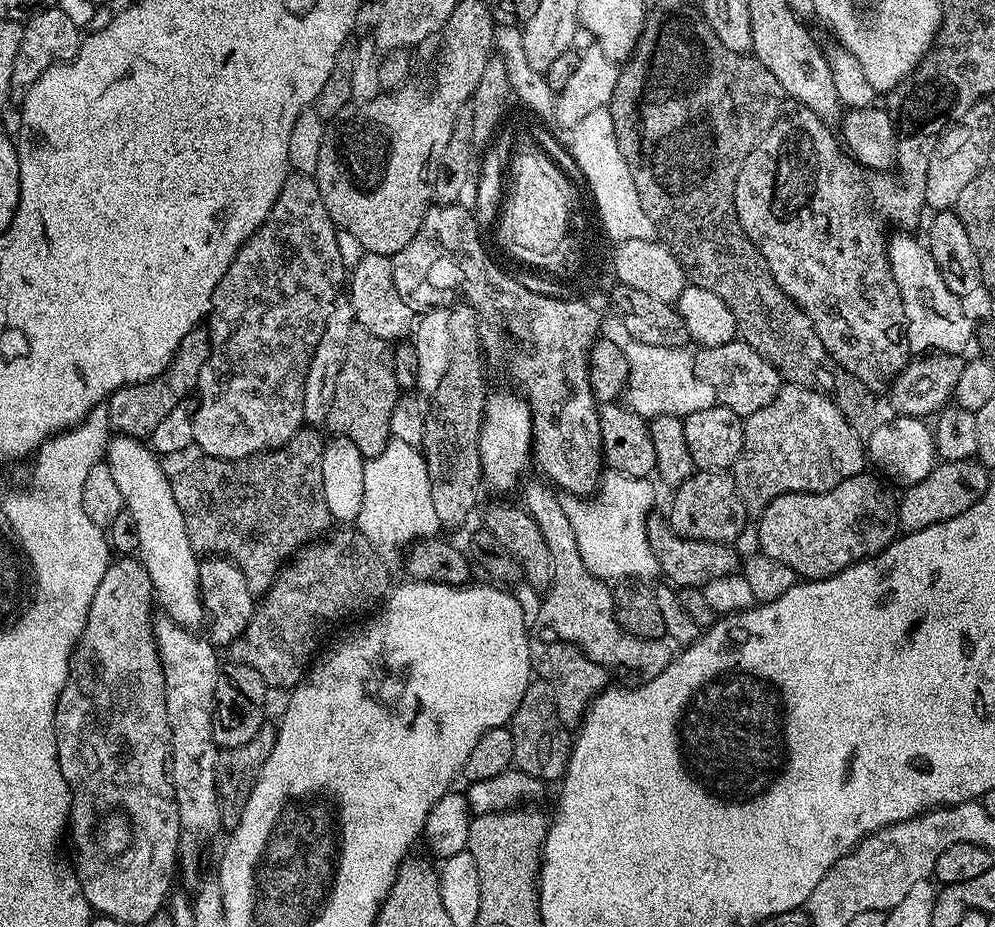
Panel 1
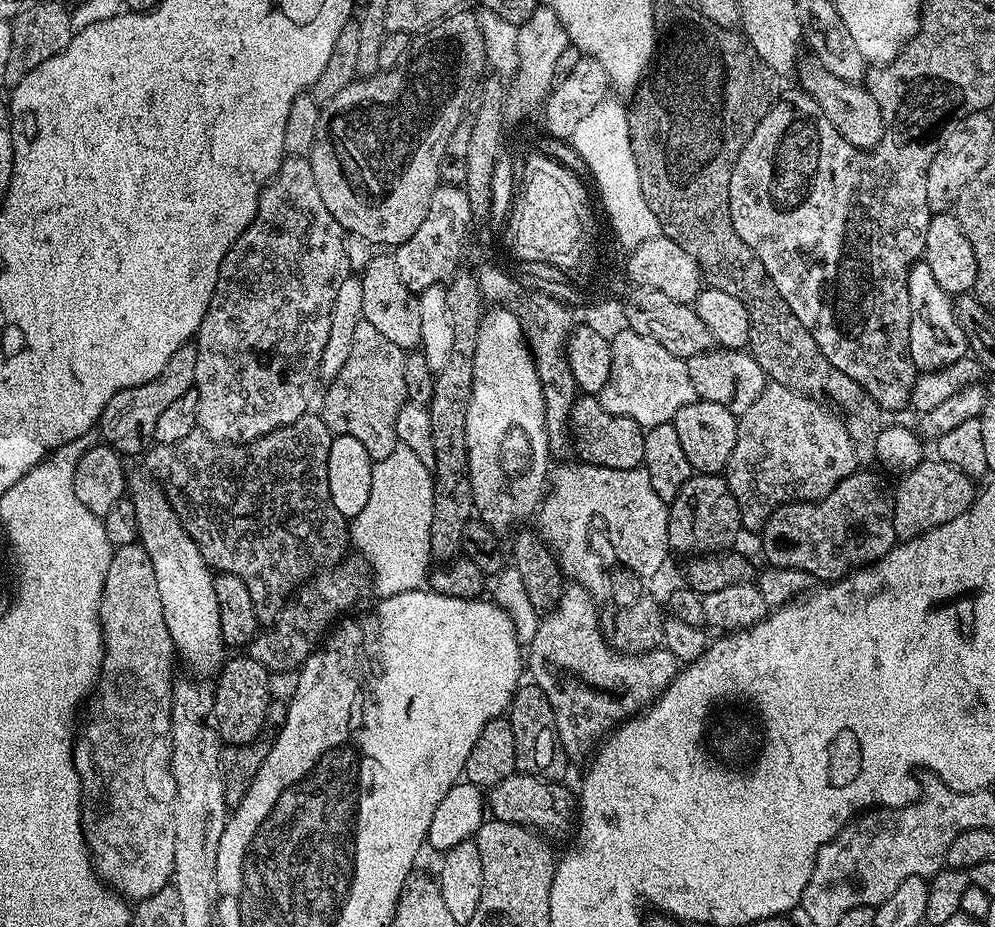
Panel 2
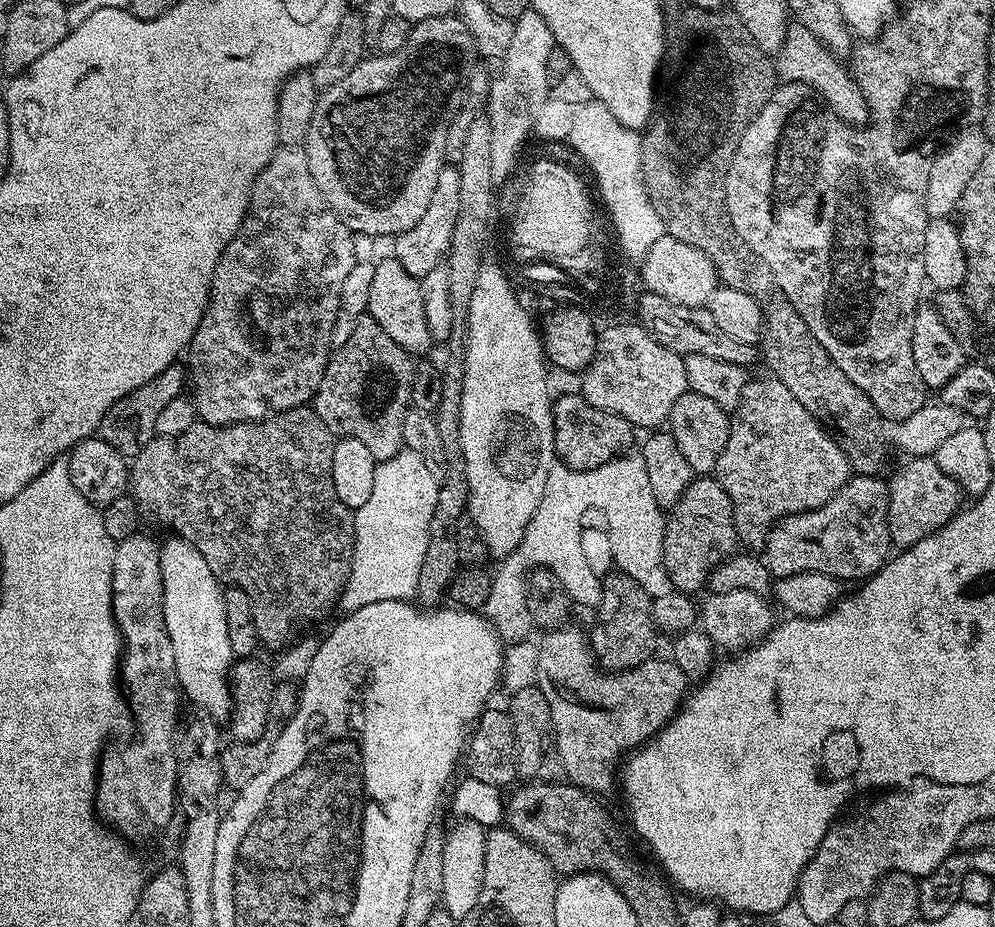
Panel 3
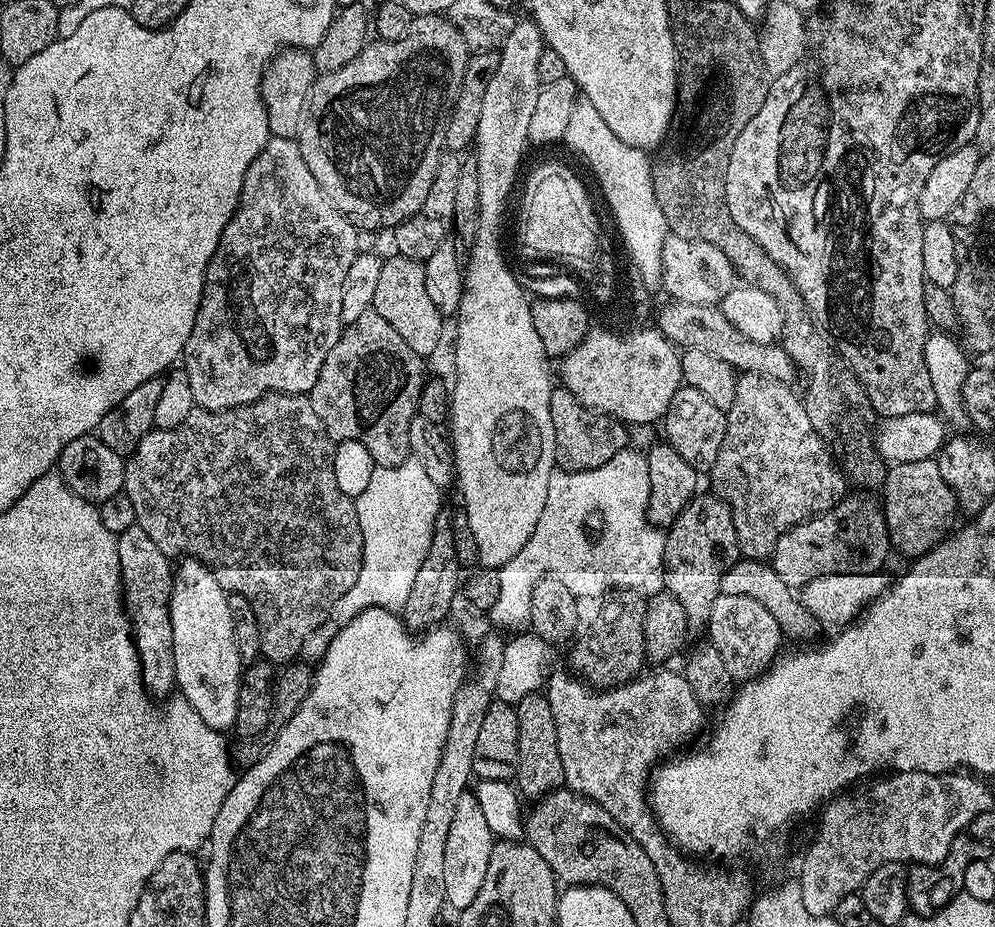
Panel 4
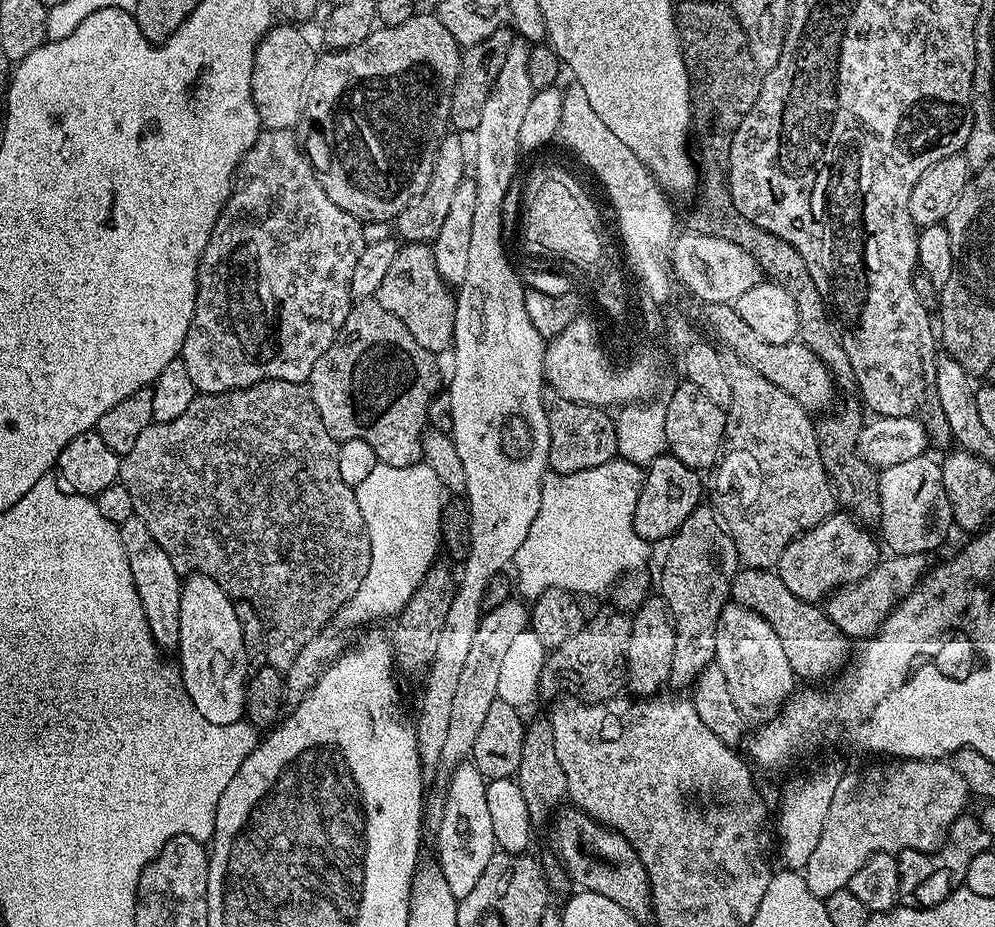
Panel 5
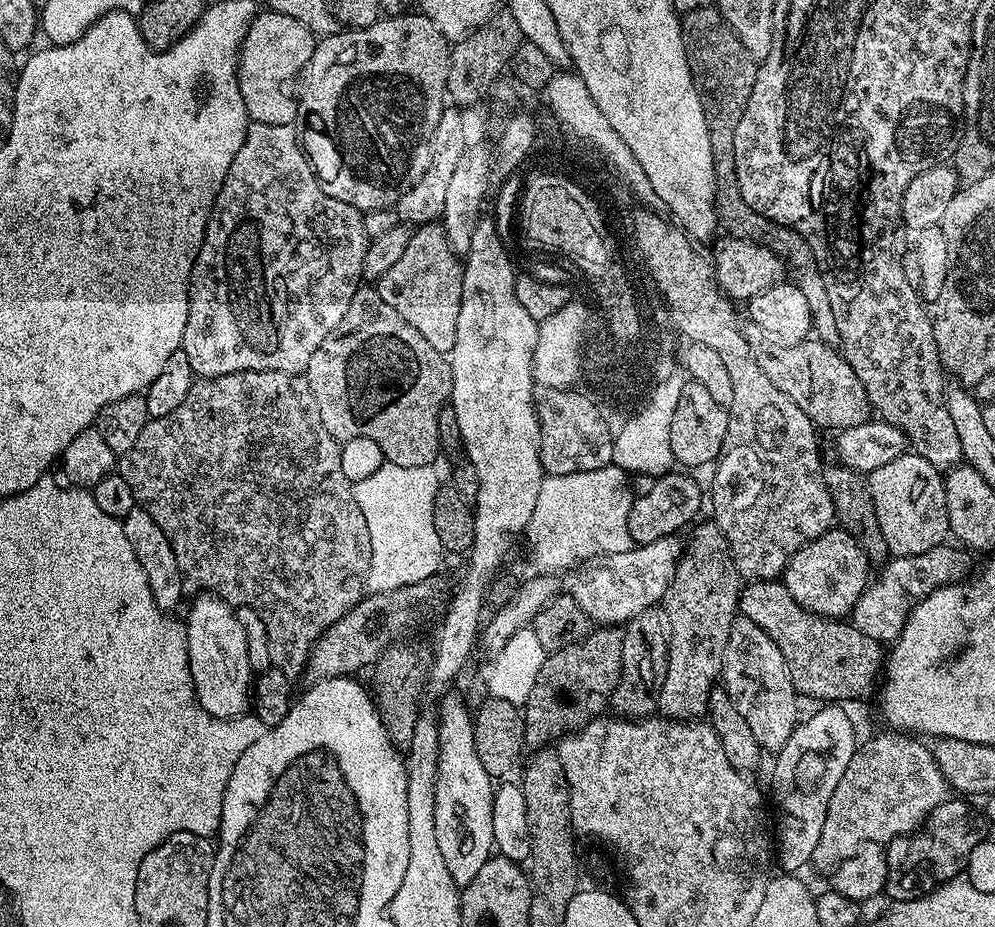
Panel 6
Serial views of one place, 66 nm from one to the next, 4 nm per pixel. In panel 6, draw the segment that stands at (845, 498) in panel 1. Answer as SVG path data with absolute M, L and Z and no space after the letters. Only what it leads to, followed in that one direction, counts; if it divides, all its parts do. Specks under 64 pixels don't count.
M839 526L828 529L826 534L806 542L790 558L784 568L782 583L786 590L806 610L819 616L844 618L851 613L858 598L865 592L870 583L870 561L860 545L848 532Z

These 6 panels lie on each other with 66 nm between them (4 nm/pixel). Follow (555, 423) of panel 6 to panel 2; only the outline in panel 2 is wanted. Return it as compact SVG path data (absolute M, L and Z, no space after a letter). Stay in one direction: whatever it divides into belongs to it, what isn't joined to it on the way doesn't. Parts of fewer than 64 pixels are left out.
M584 394L577 399L575 406L572 407L572 414L570 417L570 436L574 441L574 448L576 444L576 452L581 461L585 464L594 464L598 467L612 467L614 470L630 470L631 468L638 468L644 462L644 434L645 429L641 428L638 422L634 422L634 418L622 418L618 414L610 414L610 410L606 410L600 405L599 399L592 394Z

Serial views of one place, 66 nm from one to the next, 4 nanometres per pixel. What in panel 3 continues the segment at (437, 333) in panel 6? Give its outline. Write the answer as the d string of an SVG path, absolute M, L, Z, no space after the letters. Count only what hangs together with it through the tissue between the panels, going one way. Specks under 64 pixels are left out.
M394 258L376 265L367 315L372 316L374 322L378 322L378 326L382 326L382 330L386 330L386 334L390 334L390 338L394 338L394 342L413 357L420 358L428 347L433 347L430 326L426 324L426 306L422 306L420 280L406 274L406 270L402 270L402 262Z

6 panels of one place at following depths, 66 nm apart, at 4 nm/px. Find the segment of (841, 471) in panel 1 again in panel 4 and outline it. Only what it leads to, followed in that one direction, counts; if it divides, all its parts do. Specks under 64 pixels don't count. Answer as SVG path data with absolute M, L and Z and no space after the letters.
M751 374L737 375L736 389L734 390L734 406L730 406L730 410L726 413L728 418L726 422L726 438L722 438L722 450L710 470L712 484L717 488L713 489L718 493L721 500L727 502L728 509L732 511L732 521L734 522L734 530L738 534L740 554L745 560L767 561L771 557L778 538L782 538L782 534L786 534L786 530L790 530L807 520L813 520L815 516L820 516L826 510L830 510L839 500L844 499L850 488L848 481L844 479L844 473L840 471L828 445L822 442L818 430L814 430L814 422L810 422L810 417L806 414L803 399L797 393L795 396L788 388L791 387L783 380L771 380L765 376L754 376Z

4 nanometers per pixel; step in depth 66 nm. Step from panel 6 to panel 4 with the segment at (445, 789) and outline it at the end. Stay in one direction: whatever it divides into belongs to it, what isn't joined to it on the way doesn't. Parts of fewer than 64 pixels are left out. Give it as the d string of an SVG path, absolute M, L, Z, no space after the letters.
M464 791L458 800L446 841L445 898L449 909L452 907L456 908L455 910L462 910L470 906L470 902L474 902L476 892L482 888L483 879L486 878L487 863L490 862L493 843L494 837L475 795L471 791Z

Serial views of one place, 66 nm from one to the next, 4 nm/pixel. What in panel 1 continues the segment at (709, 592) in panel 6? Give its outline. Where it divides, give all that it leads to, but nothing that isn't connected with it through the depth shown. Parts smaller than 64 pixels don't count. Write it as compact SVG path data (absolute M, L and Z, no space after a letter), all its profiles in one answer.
M728 470L693 471L692 476L676 487L671 496L672 509L666 512L666 519L672 531L691 540L736 542L744 532L744 523L750 520L750 513L745 510L742 498L738 494L738 486Z

